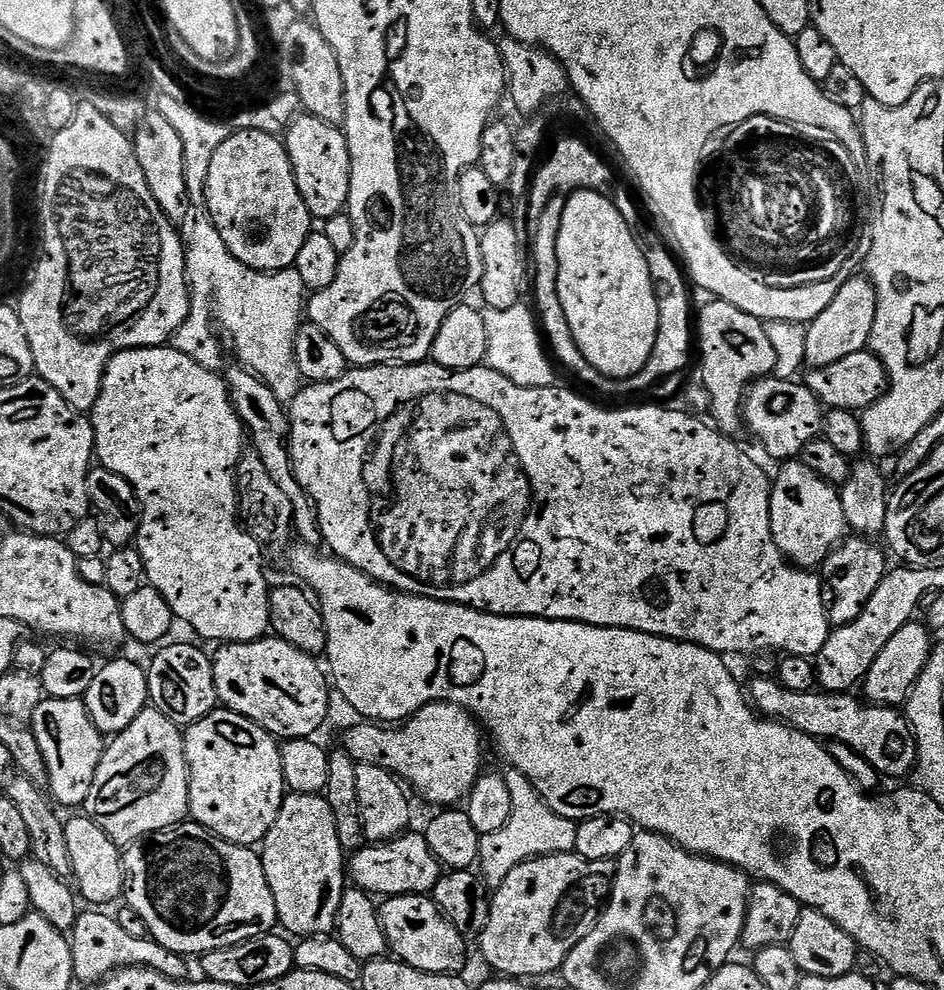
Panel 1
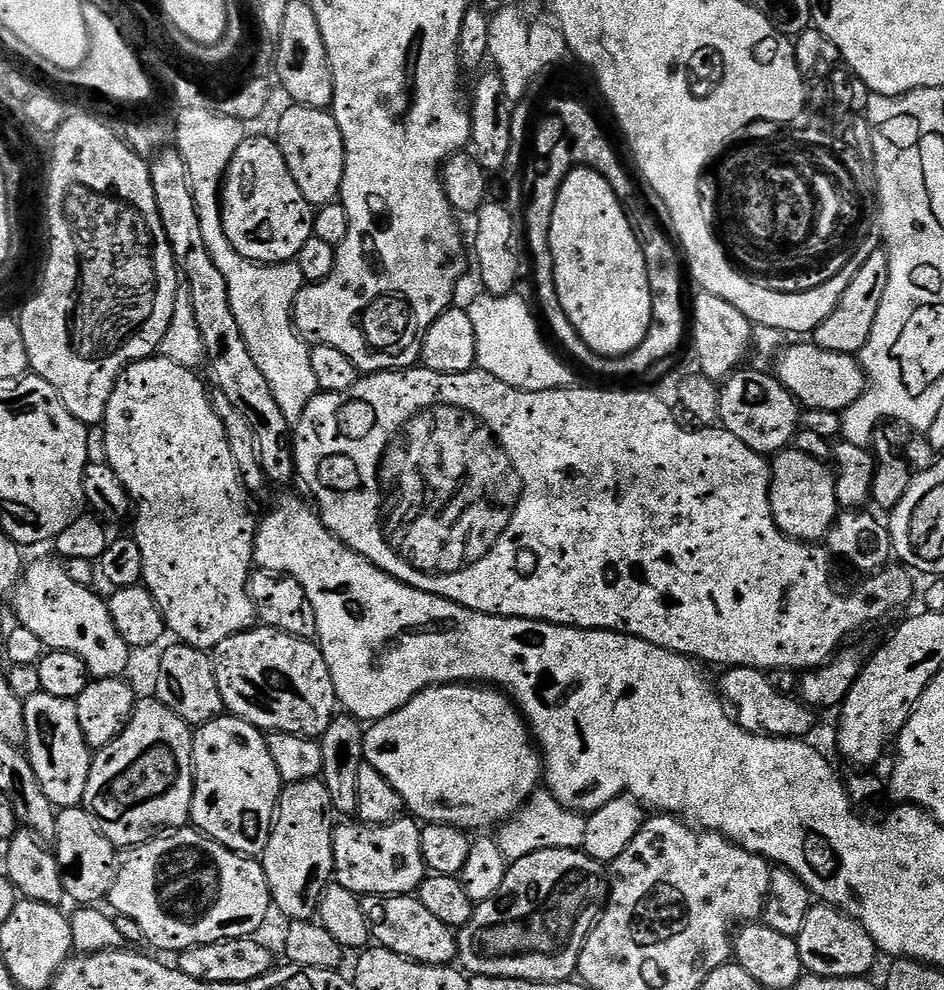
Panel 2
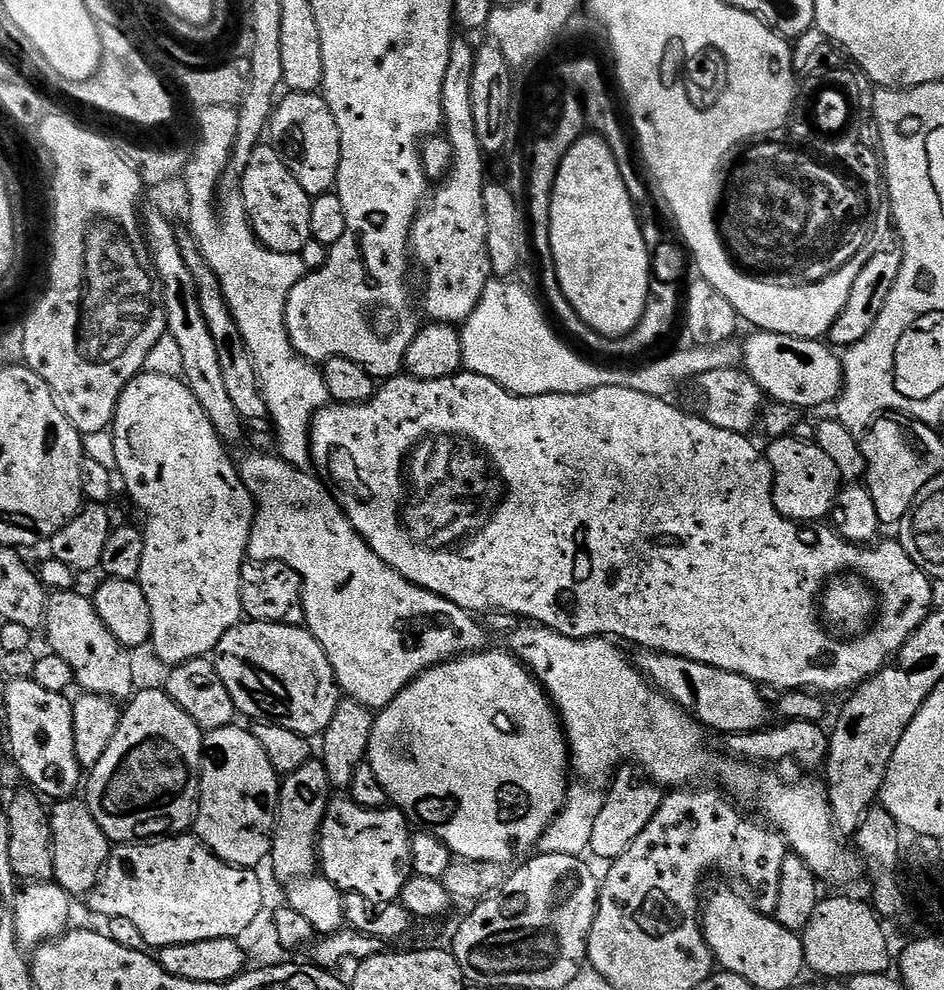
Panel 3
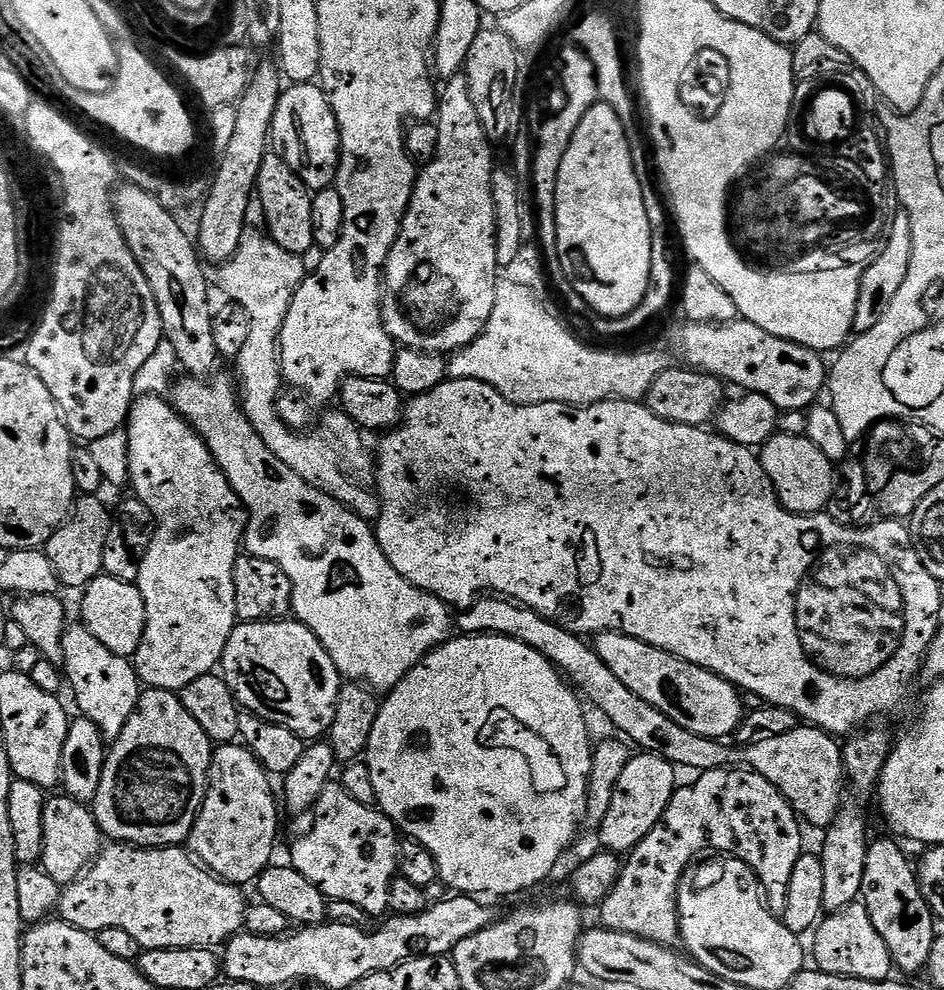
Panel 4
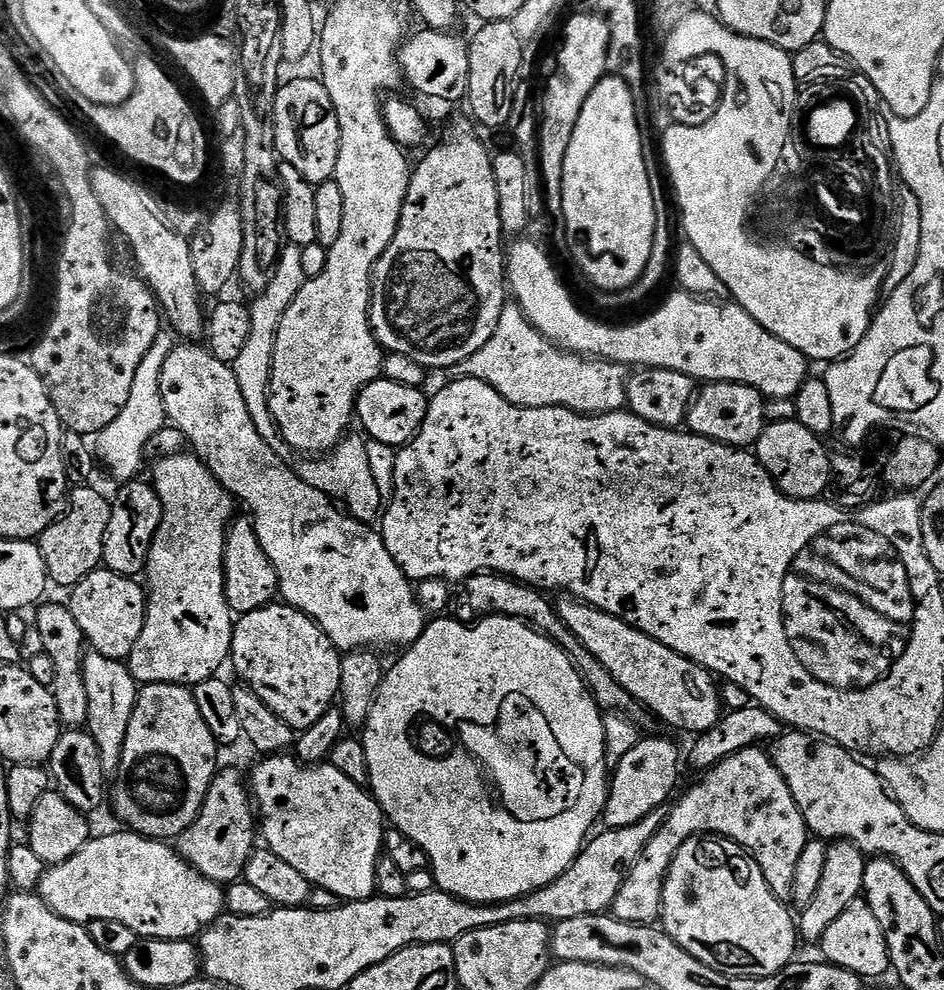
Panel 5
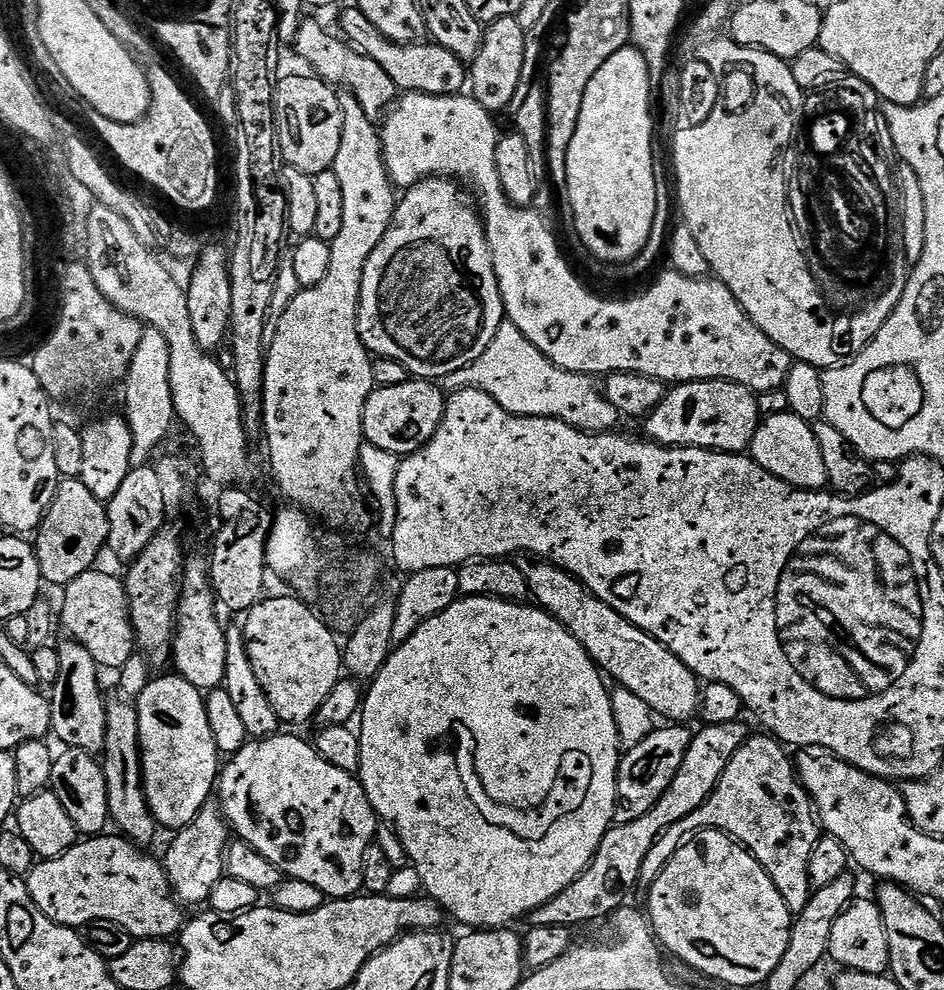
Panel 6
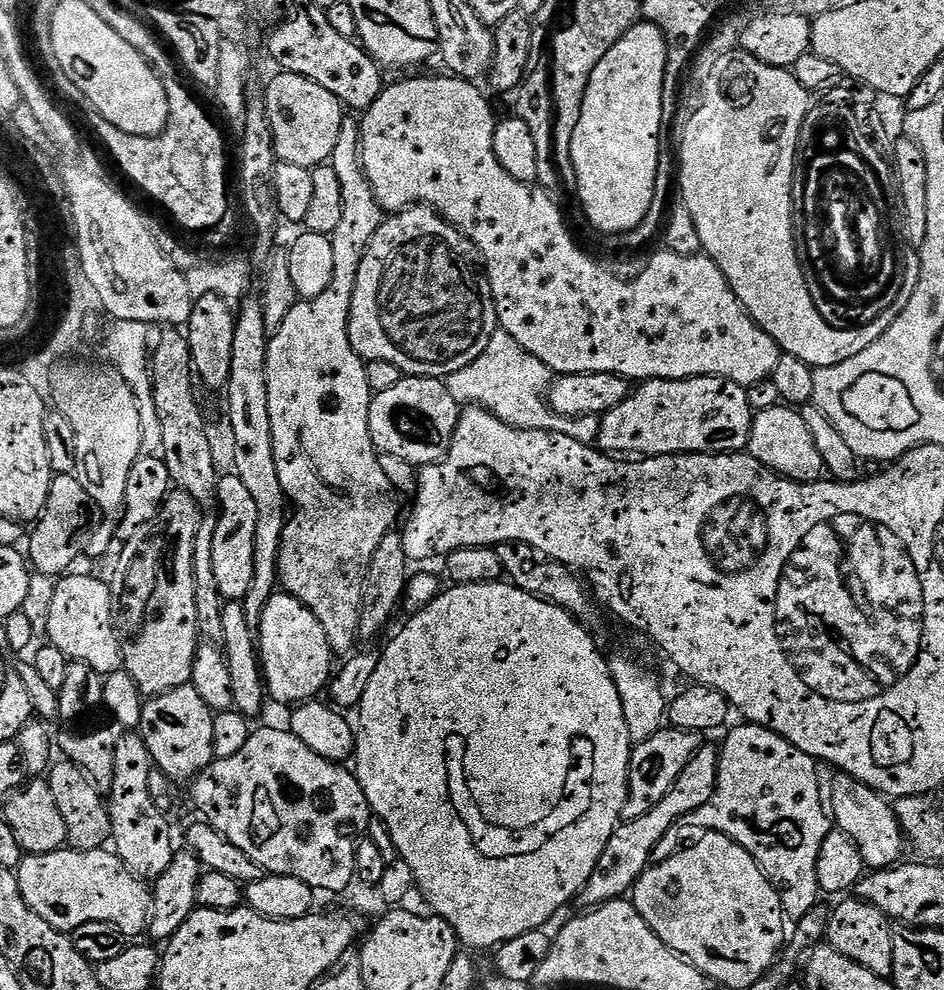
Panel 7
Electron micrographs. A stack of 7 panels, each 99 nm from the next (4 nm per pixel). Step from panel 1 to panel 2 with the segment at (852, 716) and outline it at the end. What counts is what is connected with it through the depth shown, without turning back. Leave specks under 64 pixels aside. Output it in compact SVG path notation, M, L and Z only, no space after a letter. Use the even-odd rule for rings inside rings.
M728 668L725 673L725 676L718 680L718 691L726 701L727 707L734 713L736 723L743 726L747 732L755 732L766 736L804 738L809 735L807 732L815 726L817 713L795 695L787 696L778 690L774 690L774 686L770 686L767 675L761 669Z

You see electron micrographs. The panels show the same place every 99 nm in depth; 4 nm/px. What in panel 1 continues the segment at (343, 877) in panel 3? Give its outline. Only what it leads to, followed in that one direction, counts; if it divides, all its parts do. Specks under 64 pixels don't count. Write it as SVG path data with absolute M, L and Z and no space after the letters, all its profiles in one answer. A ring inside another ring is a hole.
M409 830L395 840L369 843L350 856L351 883L376 898L423 896L431 893L441 875L440 859L430 850L423 835L415 830Z

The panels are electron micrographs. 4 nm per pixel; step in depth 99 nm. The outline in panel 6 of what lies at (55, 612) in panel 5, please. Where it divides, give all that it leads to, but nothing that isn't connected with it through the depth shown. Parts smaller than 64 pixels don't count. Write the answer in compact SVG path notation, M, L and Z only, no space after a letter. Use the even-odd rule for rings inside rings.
M64 638L55 645L58 650L58 682L51 685L50 703L52 706L53 737L61 740L64 748L82 750L86 754L99 757L106 742L106 714L108 704L100 689L102 669L94 662L90 650L74 639Z

